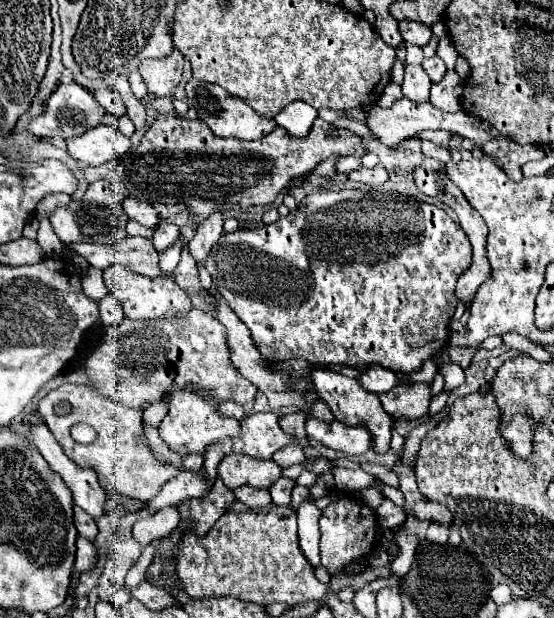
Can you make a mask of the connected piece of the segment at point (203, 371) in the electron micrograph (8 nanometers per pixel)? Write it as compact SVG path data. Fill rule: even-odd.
M193 307L185 317L161 321L123 319L107 331L105 341L85 359L85 373L97 391L133 409L145 409L155 403L169 387L193 387L197 393L213 397L217 403L235 401L239 405L253 401L257 393L257 387L233 369L225 327L197 307ZM107 377L117 385L107 385Z

